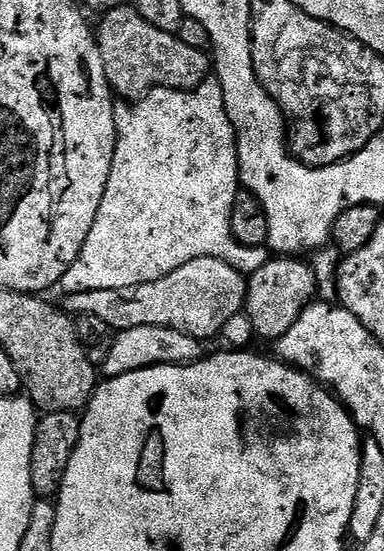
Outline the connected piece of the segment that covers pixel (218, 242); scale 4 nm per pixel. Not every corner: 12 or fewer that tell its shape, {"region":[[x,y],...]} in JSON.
{"region":[[219,79],[115,107],[113,168],[67,294],[189,260],[250,276]]}

